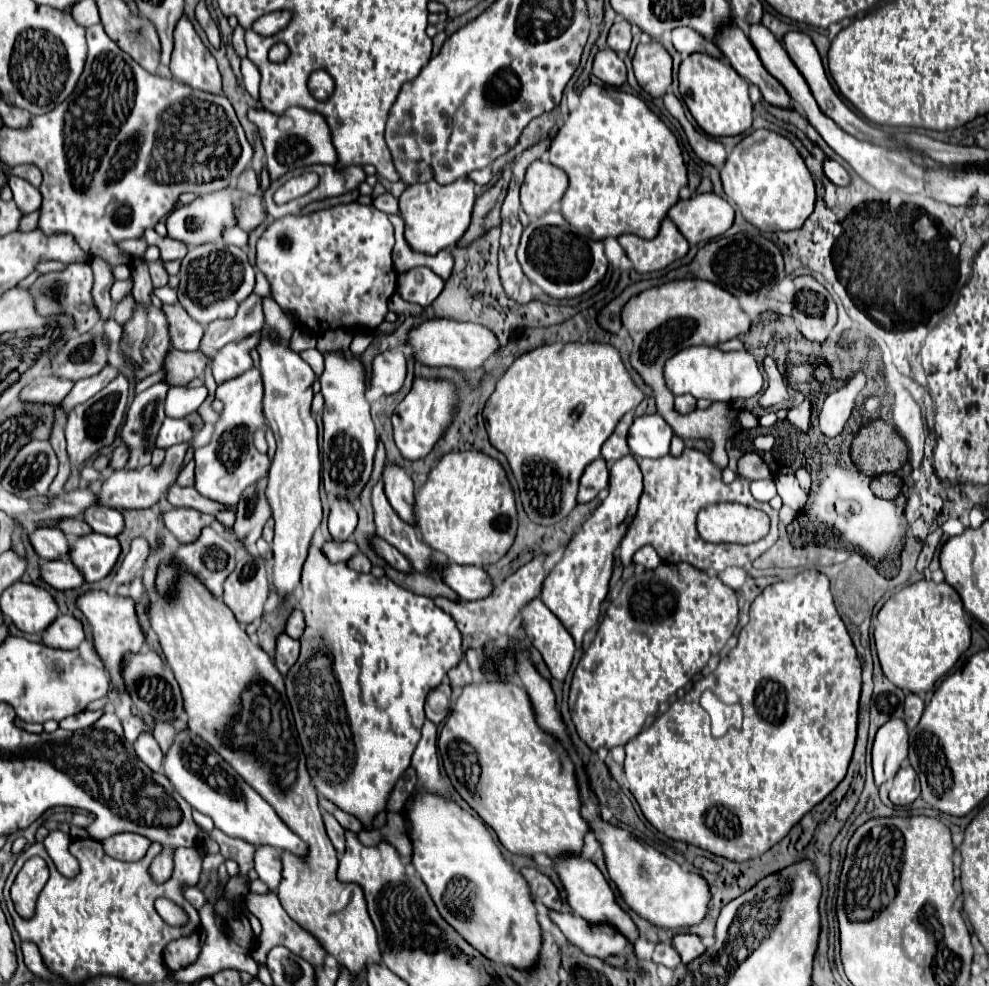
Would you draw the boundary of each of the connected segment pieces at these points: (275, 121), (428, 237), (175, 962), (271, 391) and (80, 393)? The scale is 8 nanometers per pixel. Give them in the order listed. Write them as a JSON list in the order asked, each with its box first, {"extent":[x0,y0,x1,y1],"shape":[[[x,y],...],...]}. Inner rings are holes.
[{"extent":[247,106,339,180],"shape":[[[291,106],[283,114],[265,112],[265,108],[249,108],[247,116],[259,128],[259,134],[261,134],[261,140],[265,146],[267,170],[271,174],[271,180],[277,180],[281,174],[285,174],[289,170],[305,168],[311,164],[331,164],[331,166],[337,164],[339,158],[333,148],[331,130],[319,112],[303,110],[299,106]]]},{"extent":[399,178,475,256],"shape":[[[459,178],[447,186],[439,186],[435,180],[431,180],[427,184],[415,184],[405,188],[399,198],[399,214],[405,220],[405,240],[411,250],[435,256],[435,252],[453,248],[463,238],[475,202],[473,186],[475,184],[469,178]]]},{"extent":[165,932,203,968],"shape":[[[193,932],[187,938],[171,942],[165,950],[167,966],[169,968],[181,968],[181,966],[193,964],[193,960],[197,960],[197,956],[201,952],[201,944],[203,944],[203,934],[201,932]]]},{"extent":[257,298,321,602],"shape":[[[263,298],[263,314],[267,316],[267,324],[261,328],[261,340],[257,344],[259,360],[261,360],[261,376],[265,384],[265,398],[263,398],[263,412],[273,428],[275,440],[277,440],[277,452],[269,470],[267,478],[267,488],[265,496],[273,512],[275,520],[275,538],[273,538],[273,588],[279,596],[279,602],[285,602],[287,594],[291,594],[301,580],[301,568],[307,558],[307,550],[311,544],[311,536],[315,528],[321,522],[321,500],[319,500],[319,472],[321,472],[321,462],[319,462],[319,448],[317,448],[317,422],[313,420],[311,414],[311,400],[313,400],[313,390],[311,384],[315,382],[315,374],[311,366],[289,348],[291,334],[295,326],[291,324],[291,318],[275,304],[273,298]]]},{"extent":[59,366,119,412],"shape":[[[105,366],[97,376],[91,378],[83,378],[79,382],[75,382],[73,390],[65,396],[65,400],[59,404],[59,408],[63,408],[63,412],[71,412],[71,408],[75,408],[77,404],[87,402],[91,396],[95,396],[99,390],[103,390],[115,376],[119,374],[119,368],[115,366]]]}]

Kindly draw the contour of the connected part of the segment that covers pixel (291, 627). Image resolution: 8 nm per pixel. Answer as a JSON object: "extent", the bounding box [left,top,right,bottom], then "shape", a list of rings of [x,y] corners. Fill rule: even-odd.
{"extent":[287,608,305,640],"shape":[[[295,608],[293,610],[293,614],[289,616],[289,620],[287,620],[287,634],[291,636],[291,638],[295,638],[295,640],[299,640],[301,636],[303,636],[303,628],[305,628],[305,620],[303,620],[303,612],[299,610],[299,608]]]}

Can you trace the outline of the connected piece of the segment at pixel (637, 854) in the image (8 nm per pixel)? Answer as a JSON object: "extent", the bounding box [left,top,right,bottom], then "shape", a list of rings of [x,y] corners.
{"extent":[575,764,711,928],"shape":[[[575,764],[575,776],[581,792],[581,816],[595,832],[595,838],[601,842],[609,878],[617,884],[623,902],[657,928],[689,928],[701,924],[707,916],[711,900],[711,890],[703,876],[683,870],[675,860],[649,846],[645,840],[633,836],[629,830],[605,822],[591,798],[591,788],[583,764]]]}

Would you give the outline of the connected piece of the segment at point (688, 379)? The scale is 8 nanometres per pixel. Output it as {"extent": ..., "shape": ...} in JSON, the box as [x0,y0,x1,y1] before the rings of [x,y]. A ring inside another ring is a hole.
{"extent":[663,346,765,402],"shape":[[[691,346],[679,350],[675,356],[671,356],[671,360],[667,360],[663,376],[667,380],[667,388],[671,388],[675,396],[691,394],[697,400],[705,398],[711,402],[733,402],[739,398],[751,398],[761,392],[765,382],[753,354],[749,354],[747,350],[723,352],[717,346]]]}

